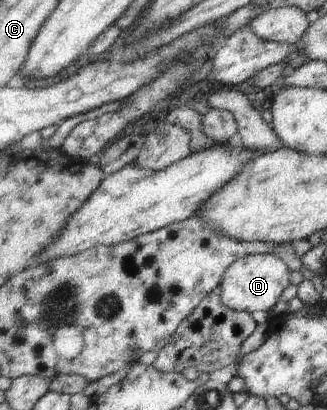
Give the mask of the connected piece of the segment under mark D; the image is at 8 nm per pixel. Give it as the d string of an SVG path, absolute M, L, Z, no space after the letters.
M274 252L250 254L237 259L224 273L223 282L219 285L221 296L227 308L254 311L270 311L291 283L292 271L283 259Z

